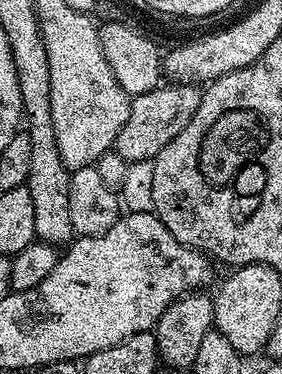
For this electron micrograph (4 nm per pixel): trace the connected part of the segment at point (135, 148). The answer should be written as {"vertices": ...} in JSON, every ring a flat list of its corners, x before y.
{"vertices":[[167,82,162,86,149,90,149,94,134,97,129,110,129,119,121,126,121,134,117,134,114,151,121,154,128,162,132,160,154,160,185,126,189,126,189,118,197,114,197,106,203,97,202,91,193,84]]}

